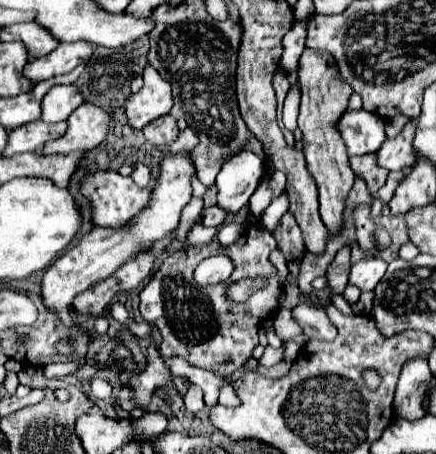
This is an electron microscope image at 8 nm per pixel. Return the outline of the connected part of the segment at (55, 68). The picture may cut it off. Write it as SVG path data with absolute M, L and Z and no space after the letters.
M73 42L73 44L59 44L57 50L53 50L49 56L41 56L37 60L29 60L23 68L23 76L31 80L33 84L39 84L43 80L49 80L53 76L69 74L75 66L89 60L95 46L85 42Z

